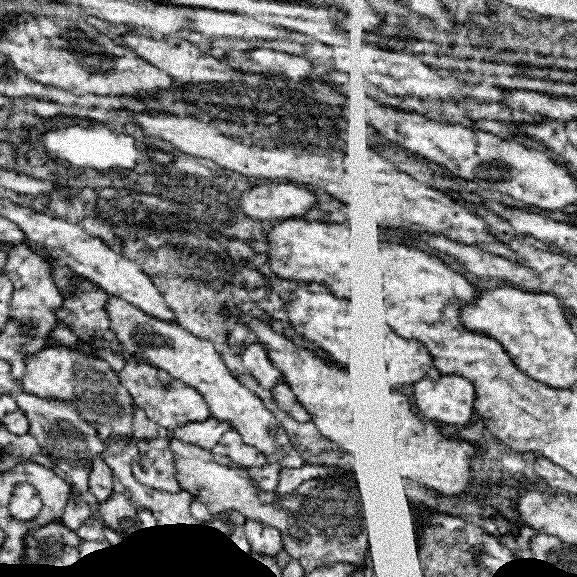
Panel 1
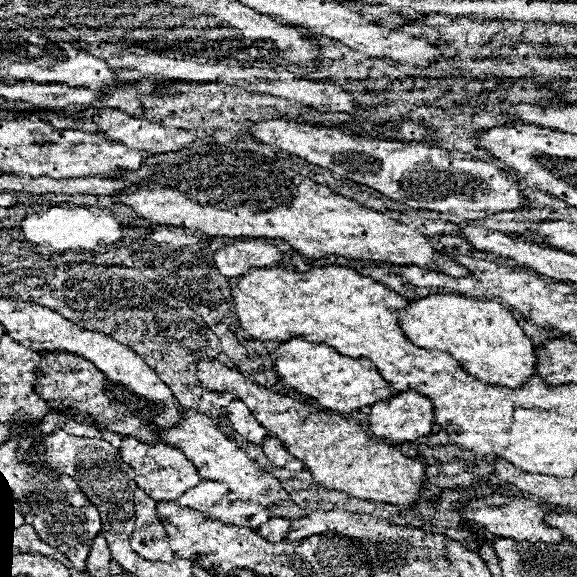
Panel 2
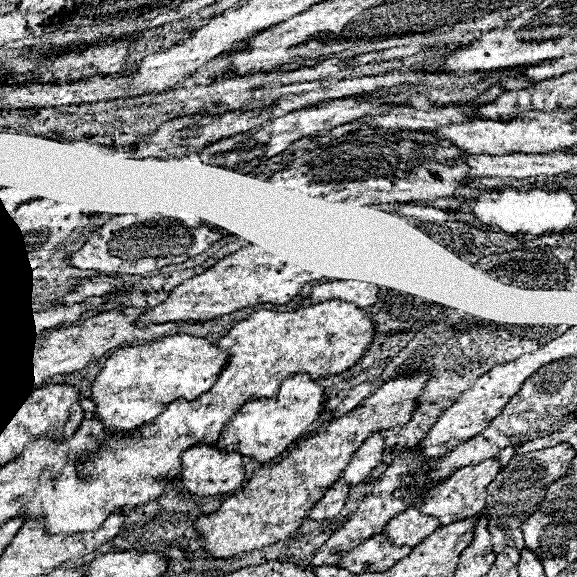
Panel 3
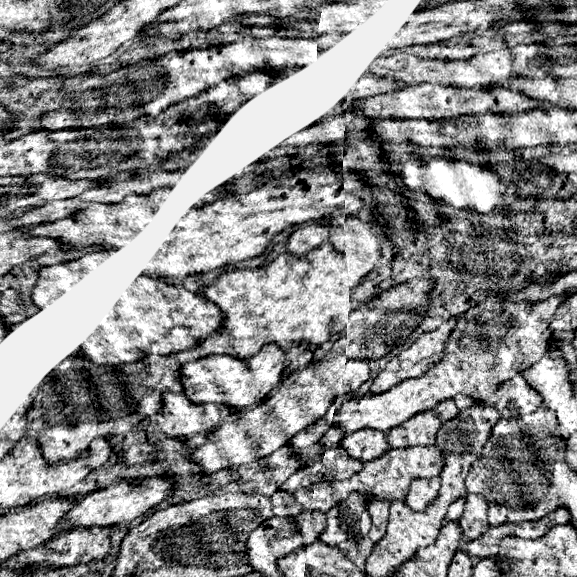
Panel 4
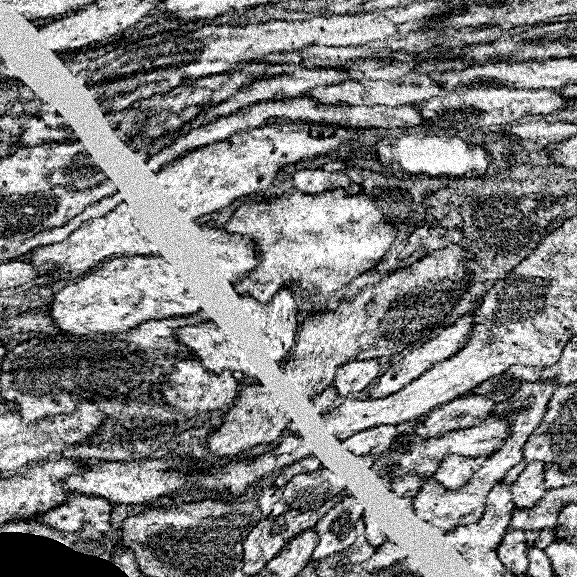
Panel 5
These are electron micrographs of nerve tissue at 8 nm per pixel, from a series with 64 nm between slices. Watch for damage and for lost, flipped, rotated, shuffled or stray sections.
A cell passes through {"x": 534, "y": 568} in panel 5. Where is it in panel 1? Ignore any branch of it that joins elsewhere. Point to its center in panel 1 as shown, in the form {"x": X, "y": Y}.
{"x": 53, "y": 548}

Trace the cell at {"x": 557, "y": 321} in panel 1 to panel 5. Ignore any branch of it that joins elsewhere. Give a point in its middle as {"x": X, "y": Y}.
{"x": 133, "y": 288}

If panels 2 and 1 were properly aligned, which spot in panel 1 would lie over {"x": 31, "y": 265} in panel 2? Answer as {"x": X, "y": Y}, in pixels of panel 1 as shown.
{"x": 66, "y": 180}

